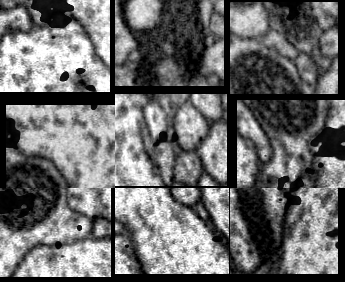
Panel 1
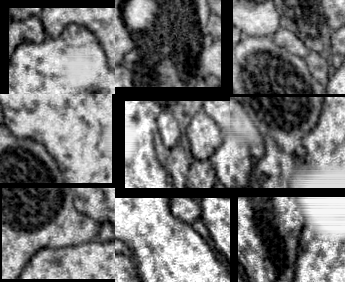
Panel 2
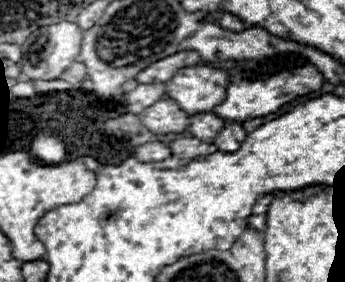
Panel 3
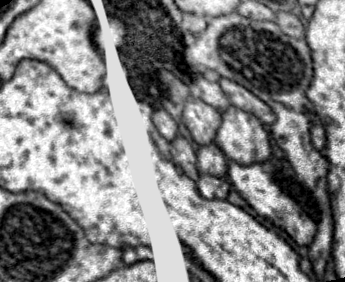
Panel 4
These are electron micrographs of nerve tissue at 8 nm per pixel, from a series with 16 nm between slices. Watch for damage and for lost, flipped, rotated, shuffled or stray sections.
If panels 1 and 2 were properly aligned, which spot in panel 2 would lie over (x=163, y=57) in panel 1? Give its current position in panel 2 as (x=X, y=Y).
(x=161, y=58)

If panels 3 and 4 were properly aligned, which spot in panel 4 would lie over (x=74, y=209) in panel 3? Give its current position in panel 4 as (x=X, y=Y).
(x=59, y=85)

